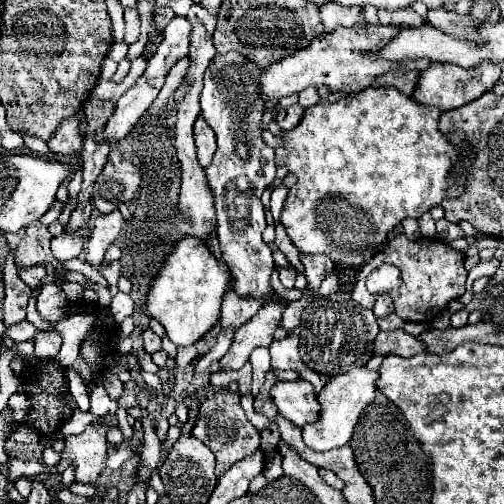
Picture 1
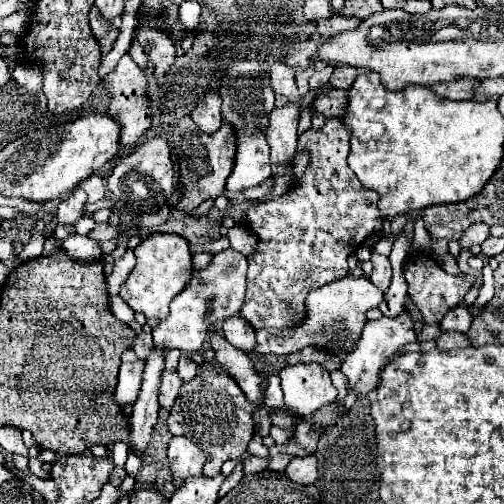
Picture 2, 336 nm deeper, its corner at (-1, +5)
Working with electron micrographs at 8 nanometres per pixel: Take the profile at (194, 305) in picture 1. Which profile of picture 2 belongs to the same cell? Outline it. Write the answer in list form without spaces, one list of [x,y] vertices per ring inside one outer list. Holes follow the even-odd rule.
[[[155,233],[149,239],[141,241],[135,247],[137,265],[129,273],[127,283],[121,289],[121,299],[137,313],[143,313],[147,319],[165,319],[169,315],[169,303],[185,285],[189,283],[193,275],[193,261],[189,251],[189,241],[185,237],[169,235],[169,233]]]

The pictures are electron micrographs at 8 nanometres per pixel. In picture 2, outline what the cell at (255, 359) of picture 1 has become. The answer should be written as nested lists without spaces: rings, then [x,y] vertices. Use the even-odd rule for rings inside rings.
[[[239,461],[239,463],[235,465],[233,473],[231,473],[231,475],[225,479],[225,483],[221,485],[221,495],[219,495],[219,497],[223,497],[225,493],[229,493],[229,491],[231,491],[231,489],[241,481],[241,479],[243,479],[243,463]]]

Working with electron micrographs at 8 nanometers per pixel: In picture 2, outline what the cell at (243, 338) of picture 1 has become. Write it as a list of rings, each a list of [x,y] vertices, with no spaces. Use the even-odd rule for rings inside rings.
[[[343,277],[325,287],[319,287],[307,297],[307,315],[293,329],[261,329],[257,331],[257,353],[275,353],[289,355],[297,353],[303,347],[315,347],[325,353],[337,355],[343,359],[351,353],[361,339],[361,331],[367,323],[365,313],[377,307],[383,301],[383,293],[373,287],[373,283],[365,277]]]

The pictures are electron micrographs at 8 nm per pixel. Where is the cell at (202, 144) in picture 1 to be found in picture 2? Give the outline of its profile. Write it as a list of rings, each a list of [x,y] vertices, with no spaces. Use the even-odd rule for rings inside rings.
[[[209,93],[209,95],[205,95],[205,99],[199,101],[199,105],[191,111],[191,119],[197,123],[197,127],[199,127],[201,131],[205,131],[205,133],[215,133],[215,131],[223,125],[219,107],[221,107],[221,97],[219,97],[217,93]]]

